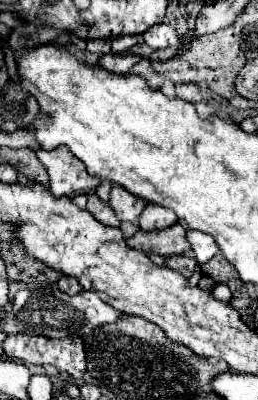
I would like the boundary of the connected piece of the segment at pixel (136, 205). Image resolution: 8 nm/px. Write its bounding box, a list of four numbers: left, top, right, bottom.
[109,185,145,223]

